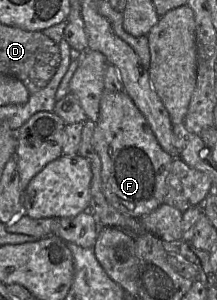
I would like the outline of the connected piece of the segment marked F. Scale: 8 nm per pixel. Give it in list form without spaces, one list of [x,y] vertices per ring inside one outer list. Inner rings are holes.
[[[124,91],[103,92],[92,145],[101,159],[103,193],[116,210],[140,219],[164,203],[174,158],[162,149],[146,118]]]

